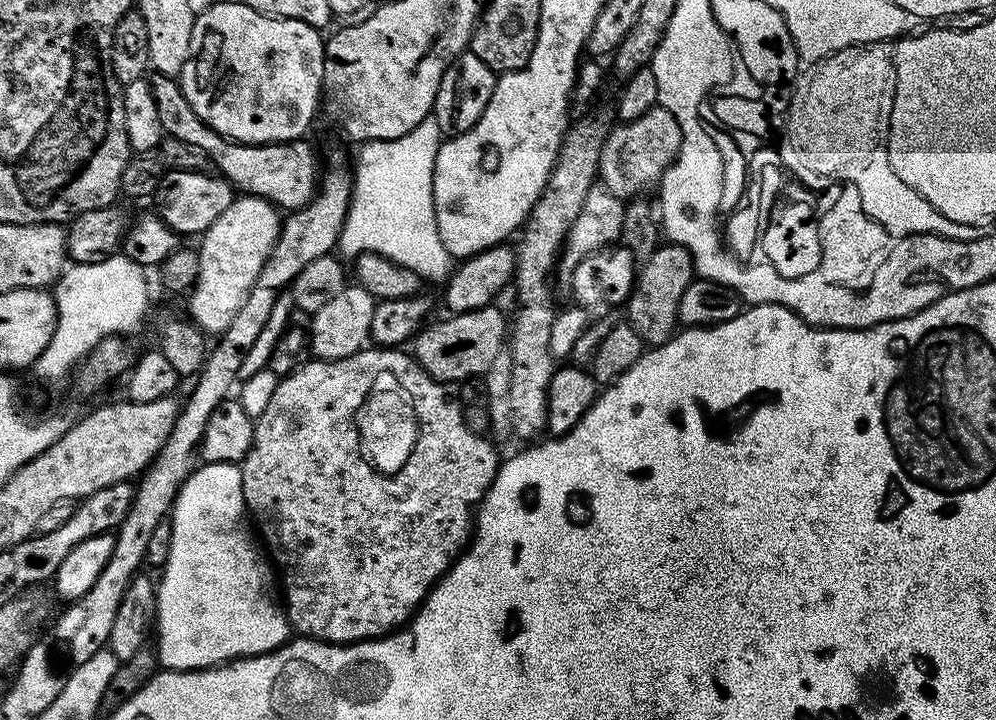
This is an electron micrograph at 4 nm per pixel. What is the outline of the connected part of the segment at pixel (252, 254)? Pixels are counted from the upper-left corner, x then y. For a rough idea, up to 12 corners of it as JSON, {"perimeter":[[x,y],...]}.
{"perimeter":[[240,194],[199,237],[187,315],[234,322],[280,237],[281,213]]}

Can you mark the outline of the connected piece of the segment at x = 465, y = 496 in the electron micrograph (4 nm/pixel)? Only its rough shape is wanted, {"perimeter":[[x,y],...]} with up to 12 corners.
{"perimeter":[[399,347],[279,377],[239,465],[301,637],[408,623],[498,459]]}

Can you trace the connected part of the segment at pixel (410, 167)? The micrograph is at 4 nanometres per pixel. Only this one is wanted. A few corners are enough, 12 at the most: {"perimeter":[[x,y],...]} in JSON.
{"perimeter":[[429,118],[369,140],[341,257],[373,252],[447,281]]}

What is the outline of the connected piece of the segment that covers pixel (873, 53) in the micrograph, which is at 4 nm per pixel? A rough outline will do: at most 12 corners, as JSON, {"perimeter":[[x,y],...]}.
{"perimeter":[[856,44],[792,86],[791,155],[886,230],[962,236],[890,166],[892,53]]}

